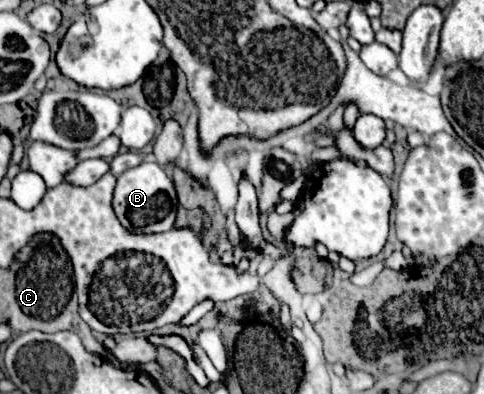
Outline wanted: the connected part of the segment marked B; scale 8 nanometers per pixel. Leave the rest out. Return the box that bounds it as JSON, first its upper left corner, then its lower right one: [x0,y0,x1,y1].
[113,162,177,234]

